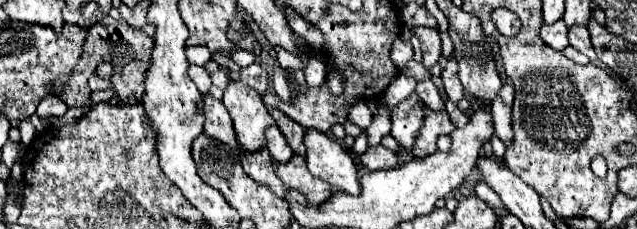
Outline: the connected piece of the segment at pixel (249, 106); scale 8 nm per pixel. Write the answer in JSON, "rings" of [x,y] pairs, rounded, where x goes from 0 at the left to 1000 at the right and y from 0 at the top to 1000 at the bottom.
{"rings":[[[359,354],[350,397],[350,459],[356,467],[375,651],[407,659],[416,642],[416,563],[432,546],[410,415],[388,362]]]}

